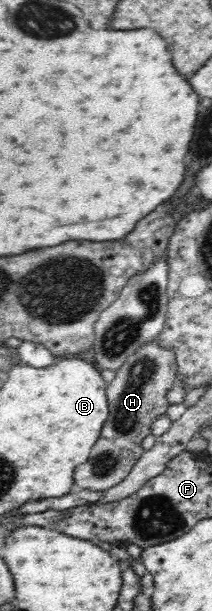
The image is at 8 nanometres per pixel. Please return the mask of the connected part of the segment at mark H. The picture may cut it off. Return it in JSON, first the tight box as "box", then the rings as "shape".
{"box":[74,340,176,490],"shape":[[[156,340],[146,343],[134,354],[131,354],[126,362],[115,372],[115,378],[107,384],[107,399],[109,404],[109,415],[101,428],[94,446],[91,448],[89,462],[78,465],[74,469],[74,480],[76,490],[88,488],[88,490],[108,490],[128,476],[133,469],[135,462],[145,451],[142,449],[142,440],[150,434],[150,424],[156,420],[158,414],[166,412],[168,401],[166,401],[166,392],[170,391],[176,384],[176,361],[172,349],[160,347]]]}

